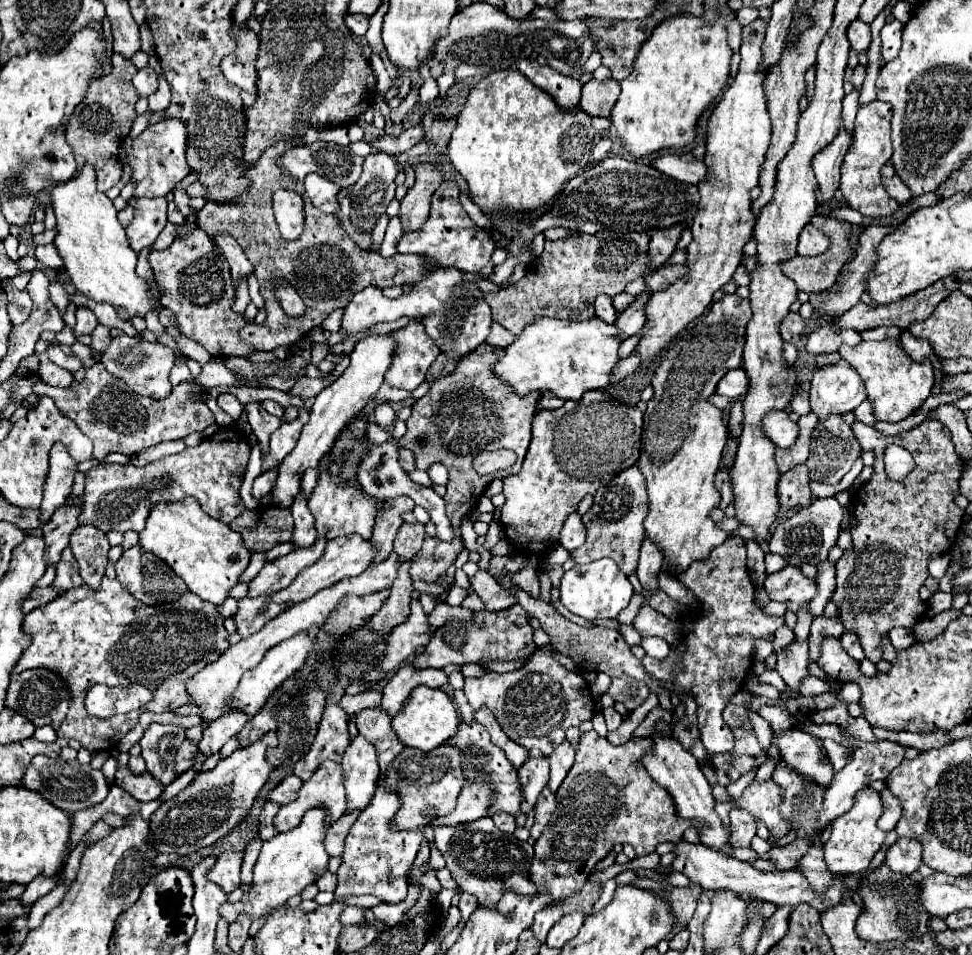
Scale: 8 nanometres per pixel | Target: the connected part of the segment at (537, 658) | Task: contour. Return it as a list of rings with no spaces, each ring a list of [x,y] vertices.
[[[549,645],[537,651],[531,661],[517,671],[465,677],[463,691],[473,711],[487,707],[509,739],[523,745],[525,749],[537,747],[545,757],[549,757],[553,749],[565,741],[565,731],[569,727],[589,721],[595,713],[595,701],[591,697],[589,683],[583,679],[583,675],[567,671],[555,659],[555,655],[551,655]]]

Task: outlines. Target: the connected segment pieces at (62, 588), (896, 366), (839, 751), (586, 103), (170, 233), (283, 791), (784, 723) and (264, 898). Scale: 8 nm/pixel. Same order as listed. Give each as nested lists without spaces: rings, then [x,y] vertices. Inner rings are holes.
[[[65,547],[63,555],[61,555],[61,563],[57,563],[57,575],[55,575],[53,587],[59,589],[59,593],[65,593],[65,591],[81,587],[81,585],[83,585],[83,579],[79,575],[77,561],[71,553],[71,547]]]
[[[861,341],[857,347],[841,347],[841,359],[845,359],[863,379],[867,389],[867,399],[873,405],[873,415],[879,421],[903,421],[915,413],[925,399],[931,395],[933,387],[933,365],[929,361],[913,361],[899,343],[887,341]]]
[[[825,739],[825,749],[829,751],[831,757],[831,765],[835,767],[835,771],[841,771],[845,767],[845,763],[849,761],[849,751],[847,747],[843,747],[841,743],[835,743],[831,739]]]
[[[591,79],[583,85],[581,109],[591,117],[609,117],[613,103],[619,97],[619,83],[615,79],[597,81]]]
[[[167,223],[165,225],[165,229],[159,233],[159,237],[157,237],[157,241],[153,243],[153,249],[155,251],[159,251],[159,249],[167,249],[173,241],[175,241],[175,223]]]
[[[295,775],[285,777],[285,779],[271,791],[269,801],[277,803],[277,805],[287,805],[287,803],[295,801],[295,799],[297,799],[297,791],[301,789],[301,783],[303,783],[303,781],[297,779]]]
[[[763,705],[763,707],[759,707],[757,713],[771,725],[771,729],[775,729],[779,733],[787,731],[791,727],[791,713],[783,705],[775,705],[775,707],[765,707]]]
[[[325,807],[309,809],[299,827],[279,833],[269,841],[263,841],[259,859],[253,867],[253,883],[251,883],[249,891],[243,893],[241,901],[225,903],[219,909],[221,919],[225,919],[227,923],[233,923],[239,913],[247,913],[251,919],[259,919],[265,913],[269,913],[271,909],[285,905],[293,895],[299,895],[307,885],[315,883],[315,873],[325,871],[327,861],[329,861],[329,855],[323,847],[323,839],[327,835],[325,813],[327,813]]]

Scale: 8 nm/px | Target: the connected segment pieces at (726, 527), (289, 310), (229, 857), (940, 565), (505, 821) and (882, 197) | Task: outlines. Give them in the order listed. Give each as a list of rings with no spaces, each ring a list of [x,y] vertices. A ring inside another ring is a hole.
[[[729,505],[727,509],[725,509],[725,517],[723,517],[723,521],[721,523],[717,523],[723,531],[735,531],[737,527],[739,527],[739,523],[737,523],[737,519],[735,519],[735,509],[733,509],[733,505]]]
[[[277,281],[275,283],[275,297],[279,299],[283,311],[289,317],[301,317],[303,315],[303,309],[305,309],[303,301],[301,301],[297,291],[287,281]]]
[[[227,851],[219,857],[213,871],[209,871],[209,879],[213,879],[225,893],[231,893],[241,883],[241,863],[245,851]]]
[[[947,553],[931,556],[928,564],[929,574],[933,578],[939,580],[946,573],[949,563],[950,559]]]
[[[497,813],[497,815],[493,815],[491,819],[493,819],[493,823],[497,825],[497,829],[503,831],[503,833],[513,833],[513,831],[517,829],[517,825],[515,825],[515,817],[513,817],[513,815]]]
[[[869,103],[858,110],[855,119],[853,145],[843,161],[843,177],[841,177],[841,191],[849,201],[849,207],[861,211],[867,217],[881,217],[891,215],[899,209],[895,199],[889,199],[881,185],[881,167],[891,159],[891,107],[889,103]]]

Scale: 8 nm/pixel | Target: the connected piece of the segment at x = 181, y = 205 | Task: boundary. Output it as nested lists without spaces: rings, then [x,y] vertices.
[[[185,189],[177,190],[174,193],[174,203],[177,209],[183,214],[184,217],[189,215],[197,215],[198,211],[189,206],[190,196],[187,194]]]

